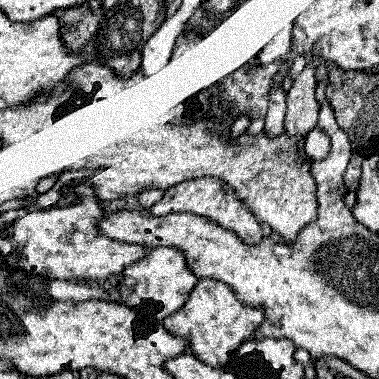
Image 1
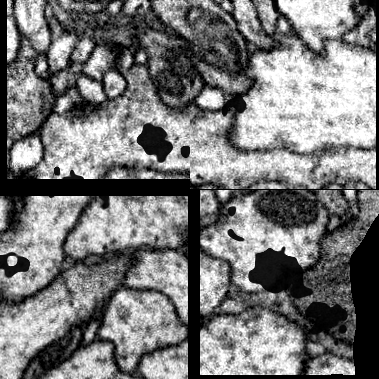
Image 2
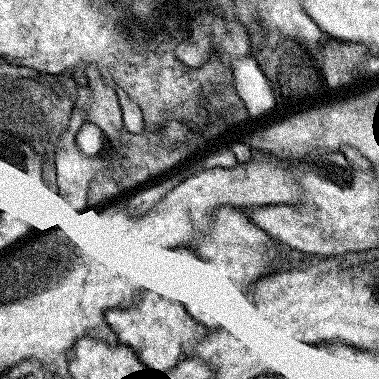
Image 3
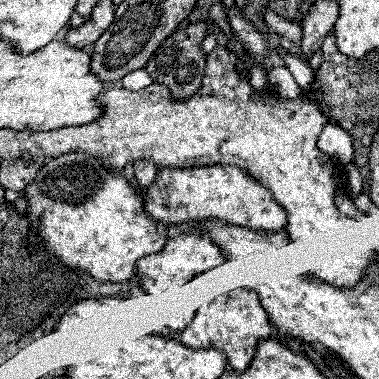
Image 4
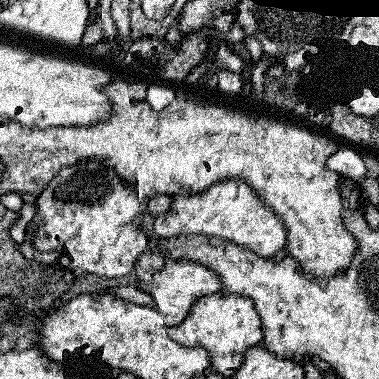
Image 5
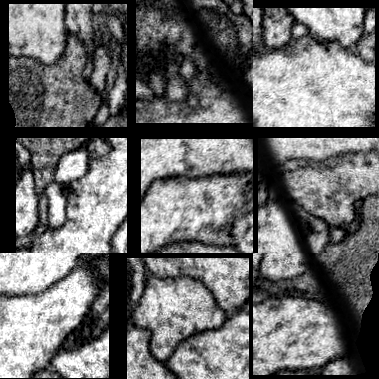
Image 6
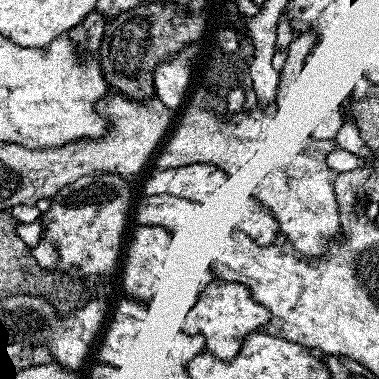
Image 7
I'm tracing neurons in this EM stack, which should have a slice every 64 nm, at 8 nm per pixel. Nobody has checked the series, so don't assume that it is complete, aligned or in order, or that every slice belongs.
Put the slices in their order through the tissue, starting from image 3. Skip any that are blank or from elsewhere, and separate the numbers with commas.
3, 1, 7, 5, 4, 2, 6

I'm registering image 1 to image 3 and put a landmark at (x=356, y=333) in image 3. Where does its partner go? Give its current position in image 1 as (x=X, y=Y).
(x=36, y=363)

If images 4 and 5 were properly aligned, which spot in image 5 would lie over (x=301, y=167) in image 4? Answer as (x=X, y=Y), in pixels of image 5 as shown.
(x=315, y=185)

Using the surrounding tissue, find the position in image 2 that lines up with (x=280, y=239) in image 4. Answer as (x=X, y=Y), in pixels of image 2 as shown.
(x=77, y=266)

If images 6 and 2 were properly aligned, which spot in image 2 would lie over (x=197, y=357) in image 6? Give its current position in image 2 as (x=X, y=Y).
(x=159, y=368)

